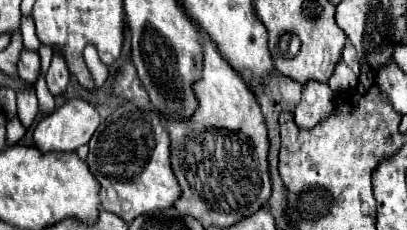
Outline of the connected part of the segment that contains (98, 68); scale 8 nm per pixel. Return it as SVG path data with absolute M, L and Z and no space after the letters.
M86 46L86 48L84 48L84 60L86 60L86 64L88 64L90 72L92 72L92 78L94 78L96 88L102 88L104 82L108 80L108 76L110 76L110 70L108 70L108 66L104 66L104 64L100 62L100 58L98 58L94 46Z

